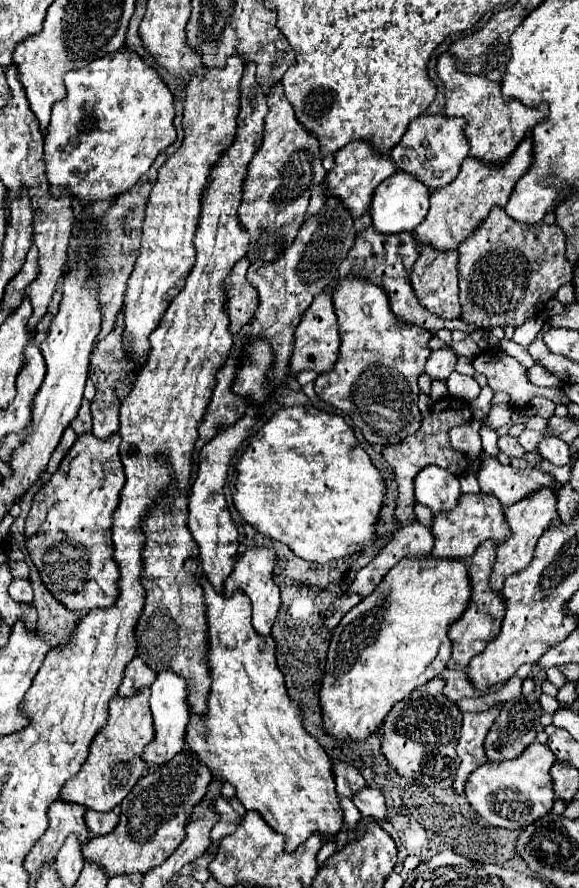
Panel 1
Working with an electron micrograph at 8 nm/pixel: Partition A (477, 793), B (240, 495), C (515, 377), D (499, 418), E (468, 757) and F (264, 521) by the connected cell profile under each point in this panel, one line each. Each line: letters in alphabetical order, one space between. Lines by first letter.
A
B F
C
D
E

